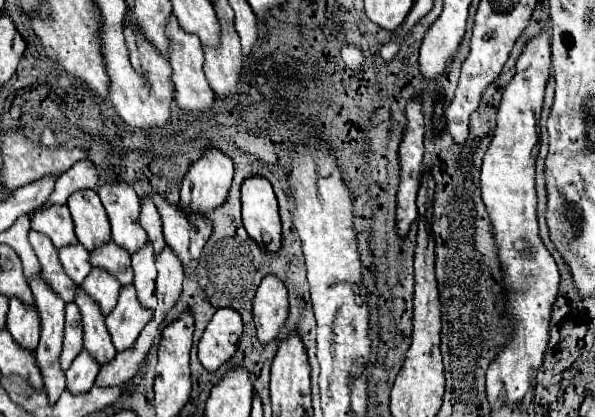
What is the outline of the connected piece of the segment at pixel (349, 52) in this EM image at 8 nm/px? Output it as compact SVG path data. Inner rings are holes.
M343 46L341 48L341 58L347 64L347 68L359 68L363 64L363 60L365 60L361 50L357 50L355 46Z

